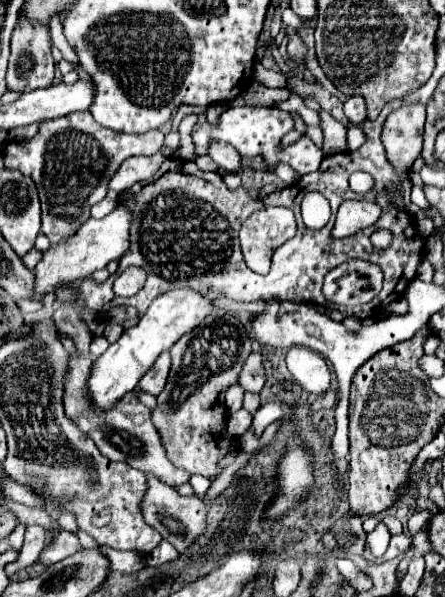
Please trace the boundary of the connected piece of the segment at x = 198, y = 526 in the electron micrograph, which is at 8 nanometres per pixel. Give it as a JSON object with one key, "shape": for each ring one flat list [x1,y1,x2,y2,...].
{"shape":[[146,474,146,492,142,498,142,516,148,526,158,530,162,538,176,546,178,552,184,552,190,542,194,542,206,526,206,506,198,496,180,496,176,488,168,486,154,474]]}

